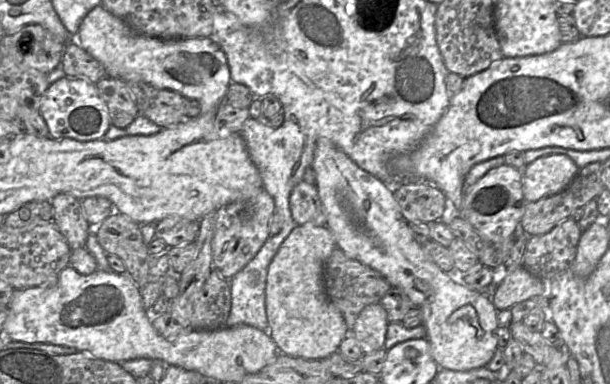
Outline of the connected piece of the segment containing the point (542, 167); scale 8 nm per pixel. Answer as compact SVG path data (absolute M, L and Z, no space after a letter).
M566 155L540 157L522 169L523 193L527 202L560 193L579 172L578 166Z

